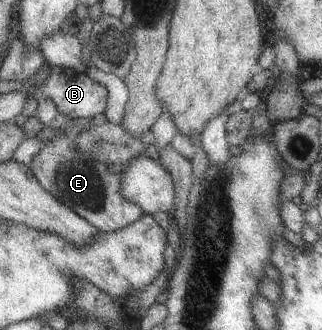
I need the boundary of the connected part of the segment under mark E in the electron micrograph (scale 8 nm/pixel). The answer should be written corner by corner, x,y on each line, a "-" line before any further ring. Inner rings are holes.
87,118
71,119
66,124
71,128
59,137
43,141
43,147
28,166
45,191
68,205
99,232
112,232
133,223
143,213
136,205
119,195
120,173
111,174
106,164
87,159
74,149
74,137
82,129
90,126
89,122

